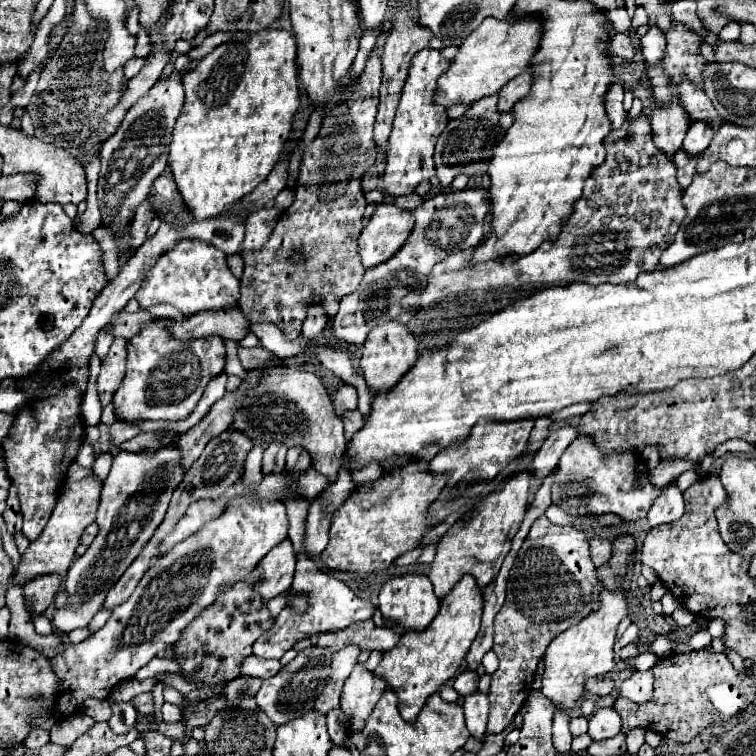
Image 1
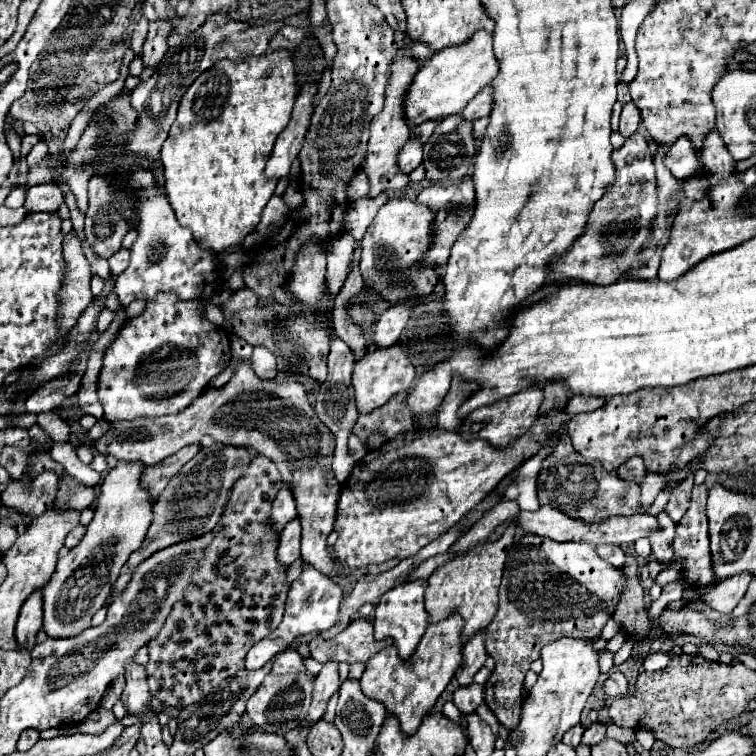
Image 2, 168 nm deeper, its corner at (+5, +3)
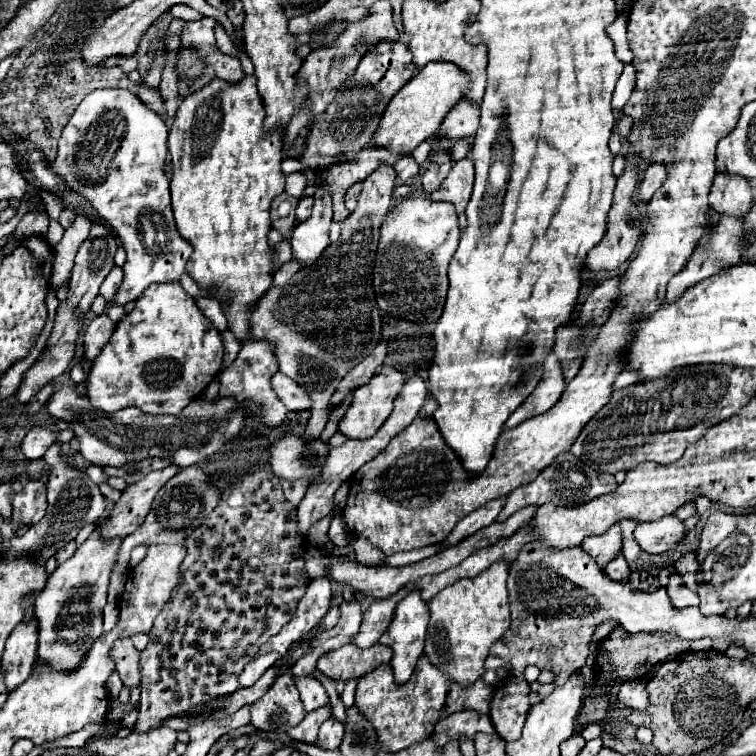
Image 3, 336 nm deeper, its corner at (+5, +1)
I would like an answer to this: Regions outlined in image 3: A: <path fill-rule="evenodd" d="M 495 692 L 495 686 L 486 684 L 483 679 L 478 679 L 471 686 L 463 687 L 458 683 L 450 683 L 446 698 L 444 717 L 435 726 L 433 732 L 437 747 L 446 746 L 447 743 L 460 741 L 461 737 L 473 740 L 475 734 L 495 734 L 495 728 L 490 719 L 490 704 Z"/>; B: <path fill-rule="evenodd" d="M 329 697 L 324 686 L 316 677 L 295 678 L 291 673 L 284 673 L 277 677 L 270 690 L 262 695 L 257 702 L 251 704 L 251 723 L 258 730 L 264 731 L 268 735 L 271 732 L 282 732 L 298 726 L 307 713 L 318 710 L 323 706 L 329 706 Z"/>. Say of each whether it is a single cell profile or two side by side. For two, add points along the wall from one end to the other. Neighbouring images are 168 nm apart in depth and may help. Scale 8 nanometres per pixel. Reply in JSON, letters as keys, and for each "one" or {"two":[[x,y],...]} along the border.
{"A":{"two":[[444,715],[462,709],[474,709],[488,715]]},"B":{"two":[[295,678],[294,685],[297,688],[299,699],[306,713]]}}

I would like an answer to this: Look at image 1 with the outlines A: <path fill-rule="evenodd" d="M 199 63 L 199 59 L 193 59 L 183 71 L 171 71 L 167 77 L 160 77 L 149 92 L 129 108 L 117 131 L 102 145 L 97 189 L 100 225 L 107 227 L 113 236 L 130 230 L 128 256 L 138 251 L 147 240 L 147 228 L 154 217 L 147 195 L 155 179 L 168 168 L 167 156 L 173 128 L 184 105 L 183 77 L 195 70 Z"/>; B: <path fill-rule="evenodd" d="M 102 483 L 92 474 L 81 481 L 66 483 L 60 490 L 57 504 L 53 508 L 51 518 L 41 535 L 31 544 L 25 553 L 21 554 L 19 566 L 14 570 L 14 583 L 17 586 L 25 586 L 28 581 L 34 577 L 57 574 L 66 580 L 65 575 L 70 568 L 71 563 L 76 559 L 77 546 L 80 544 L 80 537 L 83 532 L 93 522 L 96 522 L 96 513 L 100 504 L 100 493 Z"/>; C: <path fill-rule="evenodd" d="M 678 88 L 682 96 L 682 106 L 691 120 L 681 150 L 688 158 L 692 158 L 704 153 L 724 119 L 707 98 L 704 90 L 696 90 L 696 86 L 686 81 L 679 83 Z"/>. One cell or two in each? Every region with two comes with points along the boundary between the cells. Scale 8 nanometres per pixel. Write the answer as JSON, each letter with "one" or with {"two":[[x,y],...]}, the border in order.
{"A":{"two":[[146,199],[136,208],[129,229]]},"B":"one","C":{"two":[[691,121],[694,119],[704,120],[714,131]]}}

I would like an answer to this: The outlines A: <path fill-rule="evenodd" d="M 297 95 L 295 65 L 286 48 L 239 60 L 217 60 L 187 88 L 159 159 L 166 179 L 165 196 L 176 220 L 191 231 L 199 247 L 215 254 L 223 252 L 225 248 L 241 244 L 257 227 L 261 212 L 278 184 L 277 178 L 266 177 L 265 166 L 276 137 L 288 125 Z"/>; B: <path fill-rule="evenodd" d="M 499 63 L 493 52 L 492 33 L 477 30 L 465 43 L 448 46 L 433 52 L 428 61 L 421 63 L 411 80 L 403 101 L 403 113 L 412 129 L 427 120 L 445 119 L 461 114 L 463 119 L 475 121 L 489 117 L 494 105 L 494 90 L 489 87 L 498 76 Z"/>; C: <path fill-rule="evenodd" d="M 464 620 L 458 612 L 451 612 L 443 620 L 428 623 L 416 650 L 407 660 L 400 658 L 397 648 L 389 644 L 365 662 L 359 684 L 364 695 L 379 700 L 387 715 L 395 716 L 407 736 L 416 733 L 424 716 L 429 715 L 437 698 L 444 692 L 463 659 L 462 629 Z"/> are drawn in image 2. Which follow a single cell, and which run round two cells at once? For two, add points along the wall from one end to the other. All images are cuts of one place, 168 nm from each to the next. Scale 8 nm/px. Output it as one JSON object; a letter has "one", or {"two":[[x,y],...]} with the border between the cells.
{"A":"one","B":{"two":[[488,86],[486,85],[460,113]]},"C":"one"}

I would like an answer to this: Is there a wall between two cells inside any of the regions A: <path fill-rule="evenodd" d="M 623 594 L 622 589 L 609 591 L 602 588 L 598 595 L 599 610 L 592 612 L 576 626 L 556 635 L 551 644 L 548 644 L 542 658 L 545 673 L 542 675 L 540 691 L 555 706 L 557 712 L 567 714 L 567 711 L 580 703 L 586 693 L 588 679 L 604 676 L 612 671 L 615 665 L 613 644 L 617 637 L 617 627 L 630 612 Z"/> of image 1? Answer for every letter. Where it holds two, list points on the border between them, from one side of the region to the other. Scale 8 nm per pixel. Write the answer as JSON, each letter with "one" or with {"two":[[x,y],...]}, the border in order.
{"A":"one"}

